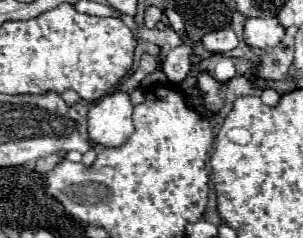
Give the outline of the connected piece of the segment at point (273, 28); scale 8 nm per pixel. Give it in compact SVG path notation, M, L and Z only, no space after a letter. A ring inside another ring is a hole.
M249 17L245 23L245 41L249 47L271 49L285 35L285 27L275 21L275 17Z

